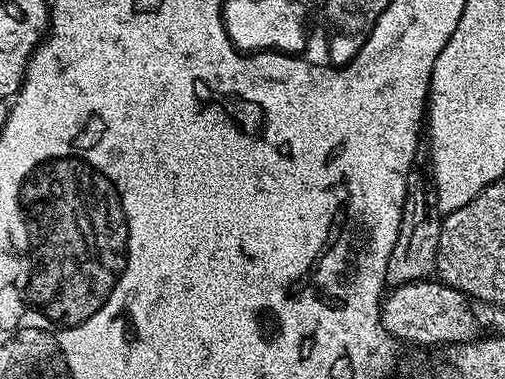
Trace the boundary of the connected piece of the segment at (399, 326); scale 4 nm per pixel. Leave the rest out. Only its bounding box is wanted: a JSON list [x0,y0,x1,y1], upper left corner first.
[380,280,475,346]

